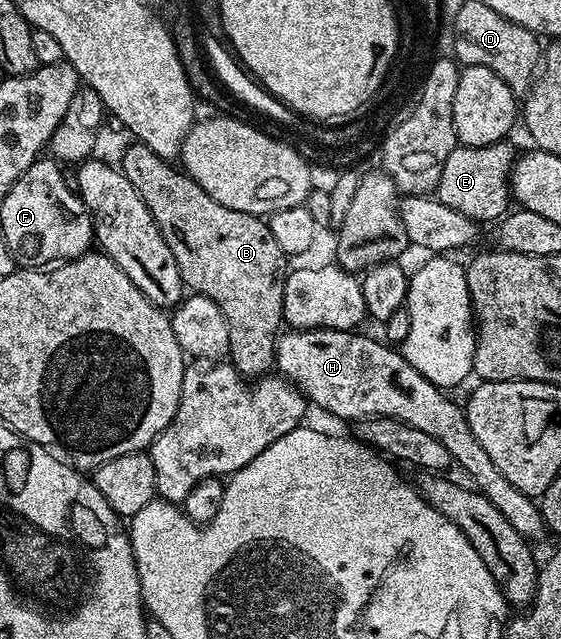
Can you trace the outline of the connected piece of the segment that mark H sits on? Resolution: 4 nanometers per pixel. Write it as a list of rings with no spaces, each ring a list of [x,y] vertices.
[[[291,329],[279,333],[275,342],[273,365],[307,398],[314,408],[316,405],[317,408],[324,409],[325,412],[332,413],[335,417],[397,419],[409,427],[417,427],[417,431],[425,431],[425,435],[433,435],[433,439],[437,439],[437,443],[441,443],[441,447],[445,447],[445,451],[449,451],[452,462],[456,466],[459,464],[467,472],[468,479],[466,478],[466,480],[480,493],[483,493],[485,499],[489,499],[489,503],[493,503],[493,507],[497,507],[497,511],[501,511],[501,515],[505,515],[505,519],[509,519],[509,523],[513,523],[513,527],[517,527],[517,531],[522,537],[534,539],[545,533],[543,515],[539,511],[538,504],[521,491],[517,491],[517,487],[513,487],[513,483],[509,483],[509,479],[505,479],[505,475],[501,475],[501,471],[497,471],[497,467],[493,467],[493,459],[489,459],[485,447],[481,447],[481,443],[477,443],[477,435],[473,435],[473,431],[469,427],[466,412],[460,406],[458,409],[447,398],[450,396],[444,390],[429,383],[429,379],[425,379],[425,375],[421,375],[421,371],[417,371],[403,358],[403,354],[398,348],[380,341],[374,341],[371,337],[362,337],[359,331],[346,329]]]

